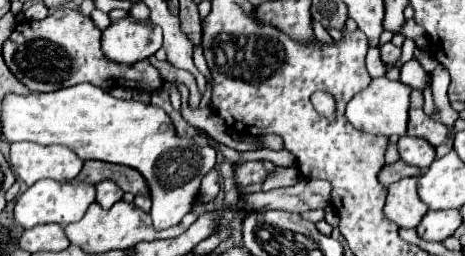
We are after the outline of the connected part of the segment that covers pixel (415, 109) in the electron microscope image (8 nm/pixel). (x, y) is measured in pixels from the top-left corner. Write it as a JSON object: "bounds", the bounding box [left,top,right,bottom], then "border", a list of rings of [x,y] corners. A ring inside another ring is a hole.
{"bounds":[408,91,448,145],"border":[[[412,91],[410,95],[412,103],[410,103],[410,119],[408,119],[408,135],[418,135],[422,139],[426,139],[430,145],[440,145],[444,143],[444,139],[448,137],[448,127],[430,119],[422,105],[424,105],[424,97],[420,91]]]}

